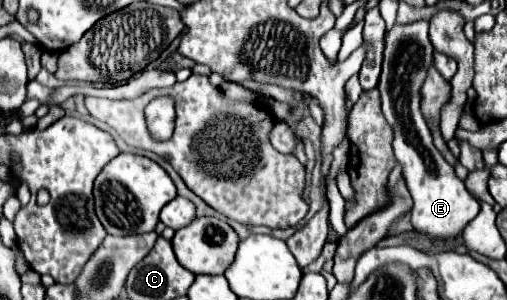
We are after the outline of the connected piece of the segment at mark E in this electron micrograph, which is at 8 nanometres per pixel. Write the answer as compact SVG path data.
M413 22L407 26L395 24L393 30L387 32L383 72L377 88L381 92L383 114L395 130L395 158L403 168L403 180L413 198L411 224L431 238L451 238L459 236L463 228L479 214L481 204L457 178L453 166L447 164L439 150L433 146L431 132L419 108L419 90L423 86L427 68L433 62L433 46L427 32L429 22Z

